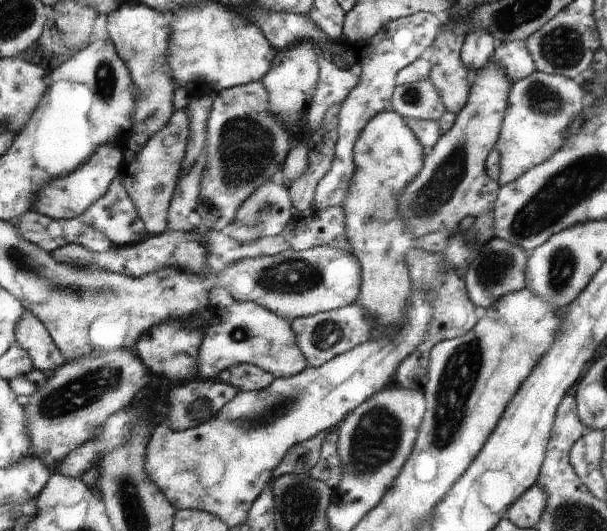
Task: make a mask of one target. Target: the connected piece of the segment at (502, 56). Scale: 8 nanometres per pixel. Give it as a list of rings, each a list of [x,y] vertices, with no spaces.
[[[524,41],[498,43],[492,60],[505,71],[511,84],[536,71]]]

